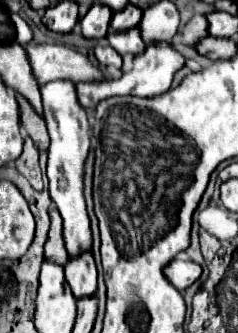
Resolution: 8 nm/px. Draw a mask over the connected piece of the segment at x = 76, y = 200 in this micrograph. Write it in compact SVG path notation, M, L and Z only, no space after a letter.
M50 81L40 87L44 117L50 135L48 147L48 179L50 179L50 199L56 203L64 219L64 245L68 255L80 255L92 247L90 217L84 199L84 165L90 153L90 123L86 111L76 101L76 89L72 81Z

